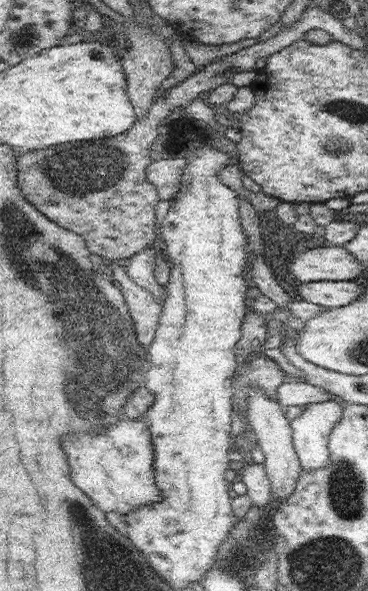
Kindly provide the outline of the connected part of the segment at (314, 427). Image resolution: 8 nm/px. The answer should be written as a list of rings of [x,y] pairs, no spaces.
[[[329,399],[306,405],[302,414],[291,420],[289,426],[293,434],[293,447],[303,473],[328,466],[329,434],[342,417],[343,408]]]

